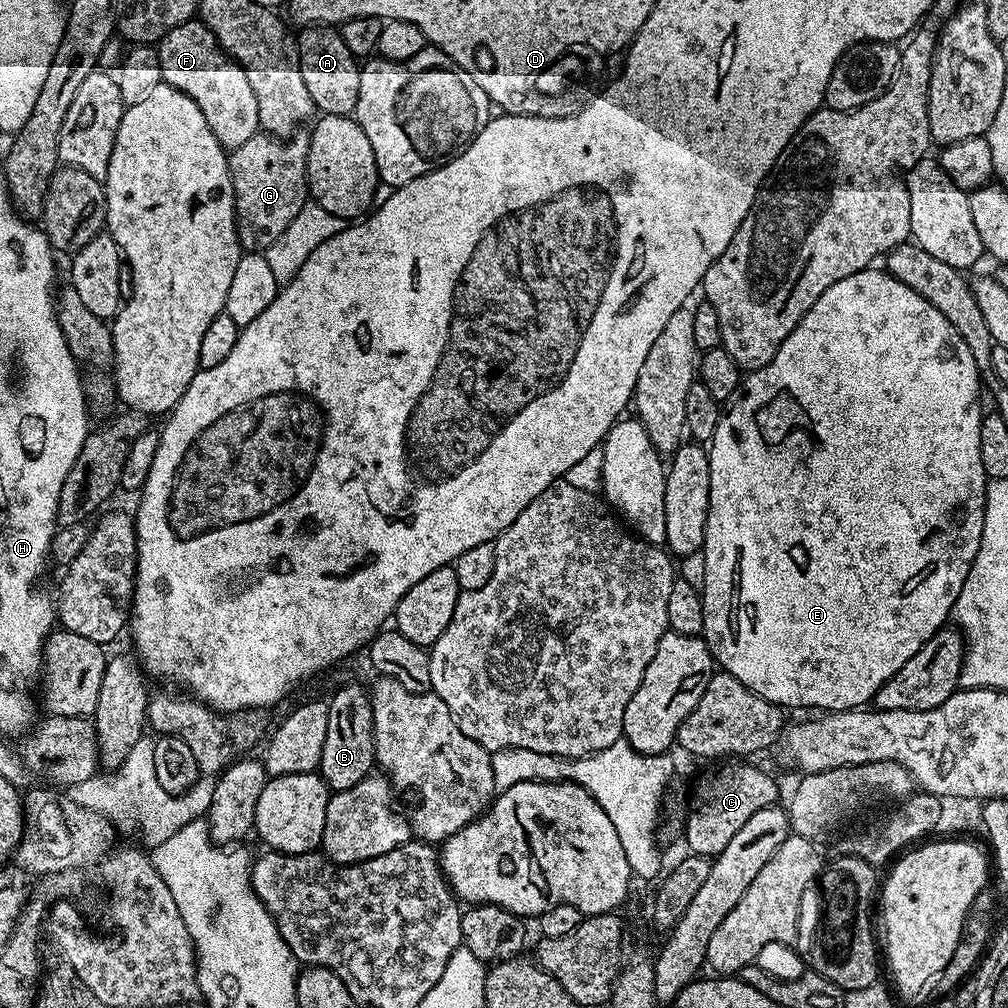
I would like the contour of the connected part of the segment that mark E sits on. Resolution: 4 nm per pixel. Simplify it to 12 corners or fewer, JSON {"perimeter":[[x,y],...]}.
{"perimeter":[[834,282],[706,448],[702,635],[863,709],[980,549],[982,374]]}

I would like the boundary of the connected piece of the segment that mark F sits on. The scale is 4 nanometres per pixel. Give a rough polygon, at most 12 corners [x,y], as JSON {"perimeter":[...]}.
{"perimeter":[[199,19],[158,41],[163,83],[225,150],[261,131],[239,64]]}

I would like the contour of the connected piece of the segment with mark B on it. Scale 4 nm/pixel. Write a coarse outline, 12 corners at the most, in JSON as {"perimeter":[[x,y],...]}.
{"perimeter":[[348,684],[327,701],[318,775],[350,790],[374,768],[372,702]]}

